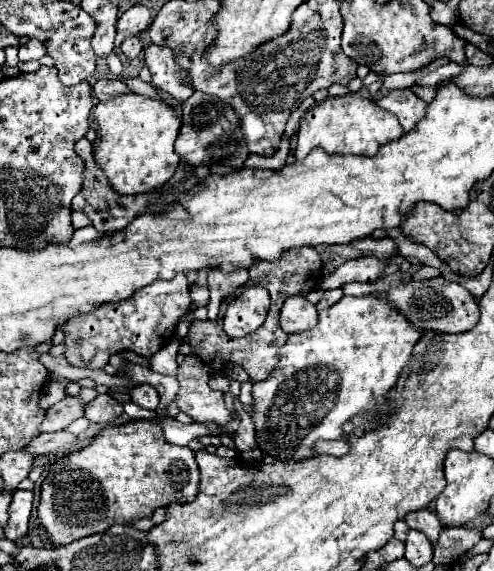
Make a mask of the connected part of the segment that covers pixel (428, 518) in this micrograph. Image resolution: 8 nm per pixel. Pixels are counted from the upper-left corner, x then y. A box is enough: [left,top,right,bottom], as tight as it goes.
[404,508,442,544]

